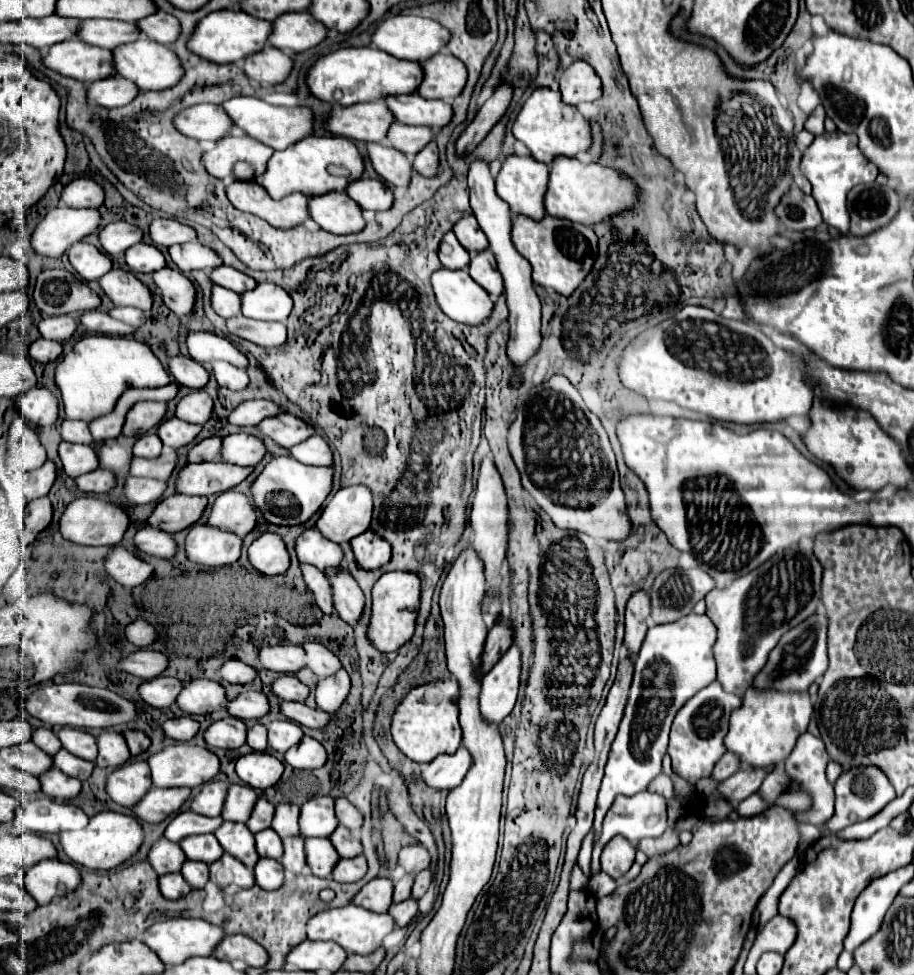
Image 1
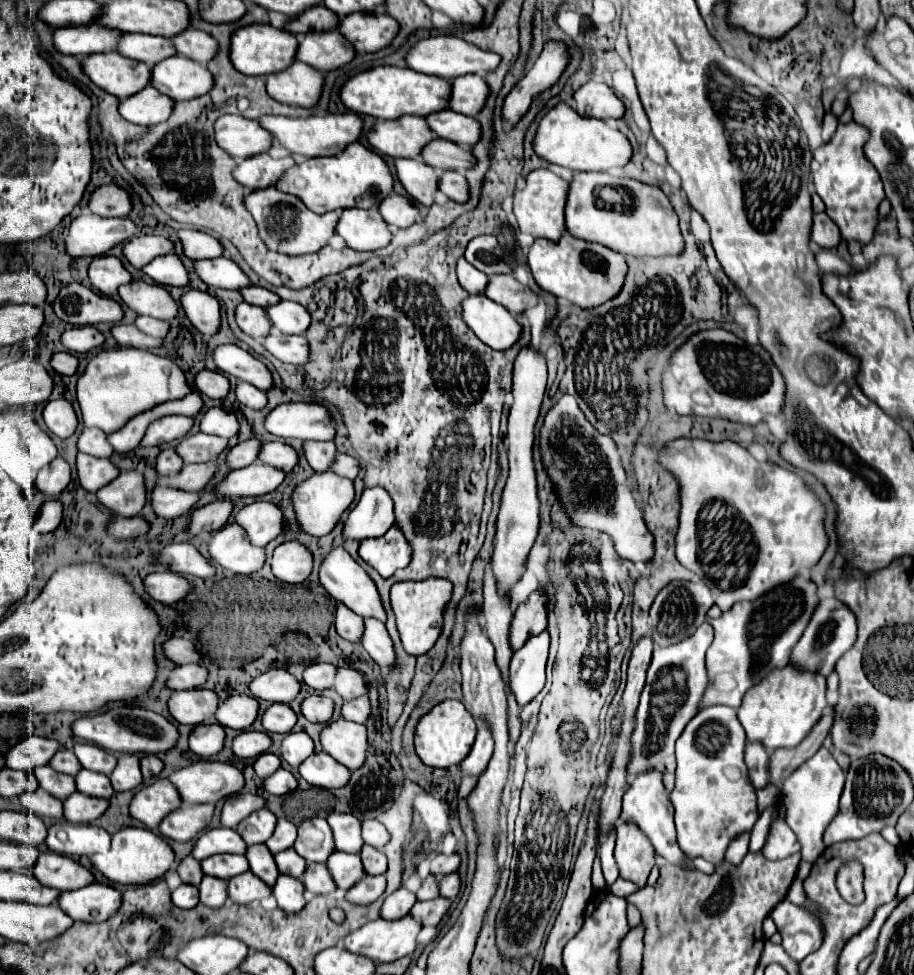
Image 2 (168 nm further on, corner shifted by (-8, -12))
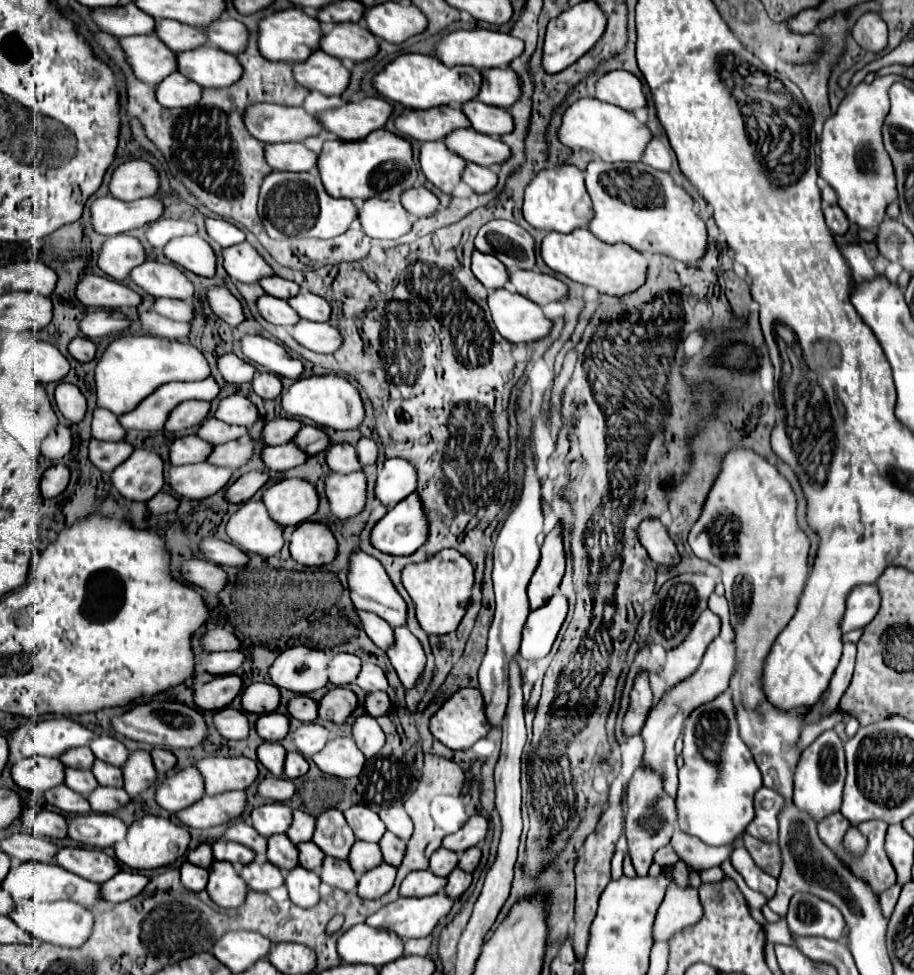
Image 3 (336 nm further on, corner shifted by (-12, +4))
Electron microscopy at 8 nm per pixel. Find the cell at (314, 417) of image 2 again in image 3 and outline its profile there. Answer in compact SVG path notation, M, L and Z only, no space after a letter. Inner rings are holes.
M337 374L299 378L285 394L281 394L281 408L291 418L305 418L331 430L353 430L359 428L363 420L363 402L359 392Z

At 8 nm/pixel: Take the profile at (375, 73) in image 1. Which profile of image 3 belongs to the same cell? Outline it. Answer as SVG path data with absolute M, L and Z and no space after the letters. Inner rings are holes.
M401 54L389 62L379 74L373 76L373 88L379 96L403 104L405 108L431 108L431 106L461 106L467 100L473 100L481 86L481 70L467 66L445 66L435 56L425 54Z

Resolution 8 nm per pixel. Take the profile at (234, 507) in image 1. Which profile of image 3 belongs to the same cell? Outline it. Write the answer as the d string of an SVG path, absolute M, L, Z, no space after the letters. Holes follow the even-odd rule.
M287 478L263 492L261 502L279 526L297 526L309 520L319 504L315 488L299 478Z

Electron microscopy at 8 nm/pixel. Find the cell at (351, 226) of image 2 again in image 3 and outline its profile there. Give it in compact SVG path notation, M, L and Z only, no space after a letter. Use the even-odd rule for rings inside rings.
M369 198L359 206L359 222L369 238L395 240L411 230L411 218L399 202Z

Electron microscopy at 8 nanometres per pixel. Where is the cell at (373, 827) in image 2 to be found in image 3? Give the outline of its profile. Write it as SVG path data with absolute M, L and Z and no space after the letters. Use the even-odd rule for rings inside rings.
M387 808L379 812L379 818L383 820L383 824L387 826L389 832L393 832L397 838L401 840L409 840L411 832L413 832L413 824L411 818L407 816L407 812L403 808Z

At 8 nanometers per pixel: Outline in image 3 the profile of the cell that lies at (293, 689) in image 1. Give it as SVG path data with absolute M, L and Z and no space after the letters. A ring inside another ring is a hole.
M341 686L327 690L327 694L319 700L319 718L331 722L345 722L357 706L357 696Z

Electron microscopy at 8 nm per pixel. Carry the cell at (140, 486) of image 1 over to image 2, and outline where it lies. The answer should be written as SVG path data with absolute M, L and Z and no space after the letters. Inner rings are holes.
M157 486L151 496L151 504L157 516L161 518L177 518L181 514L191 512L201 494L199 492L185 492L185 490L175 490L167 486Z

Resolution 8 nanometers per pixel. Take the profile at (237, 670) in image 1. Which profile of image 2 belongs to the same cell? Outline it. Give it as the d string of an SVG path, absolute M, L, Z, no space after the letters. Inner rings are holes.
M271 668L251 682L251 694L269 702L291 702L301 692L301 682L285 668Z

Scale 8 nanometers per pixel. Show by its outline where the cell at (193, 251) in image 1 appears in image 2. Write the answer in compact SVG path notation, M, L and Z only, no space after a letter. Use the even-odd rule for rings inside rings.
M219 256L213 260L197 260L195 266L197 266L199 278L209 286L227 288L227 290L239 290L239 288L251 286L251 280L231 258Z

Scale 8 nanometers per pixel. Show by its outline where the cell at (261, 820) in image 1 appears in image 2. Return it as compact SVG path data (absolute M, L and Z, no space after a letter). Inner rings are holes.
M279 818L273 836L267 840L267 846L275 854L275 852L283 852L287 848L293 848L295 840L297 840L297 826L285 818Z

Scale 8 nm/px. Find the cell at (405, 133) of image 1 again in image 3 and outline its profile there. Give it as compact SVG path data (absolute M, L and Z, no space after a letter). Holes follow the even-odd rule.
M457 128L443 142L451 152L479 166L497 166L509 158L509 148L499 138L475 132L473 128Z

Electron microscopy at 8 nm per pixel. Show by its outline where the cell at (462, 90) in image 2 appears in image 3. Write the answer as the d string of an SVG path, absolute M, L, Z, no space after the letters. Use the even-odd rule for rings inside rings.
M485 68L483 74L483 86L477 94L477 100L507 108L519 98L519 80L511 72L511 68Z

